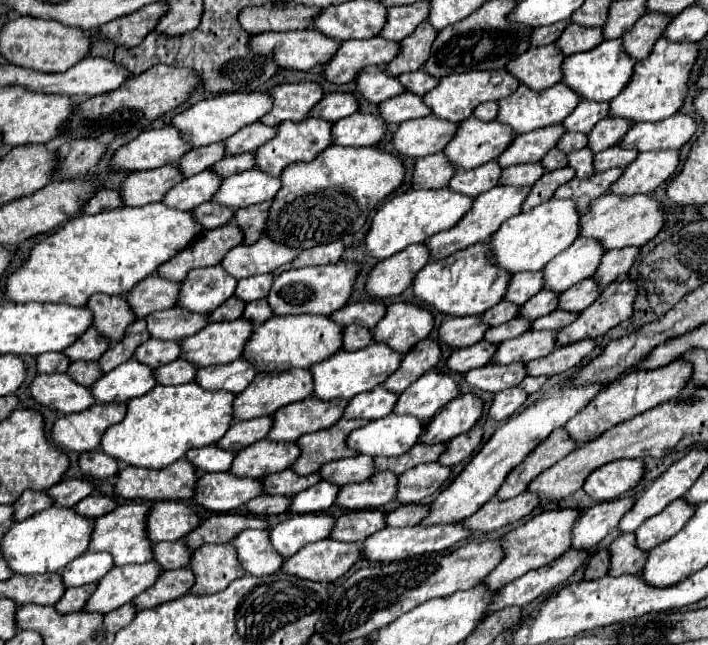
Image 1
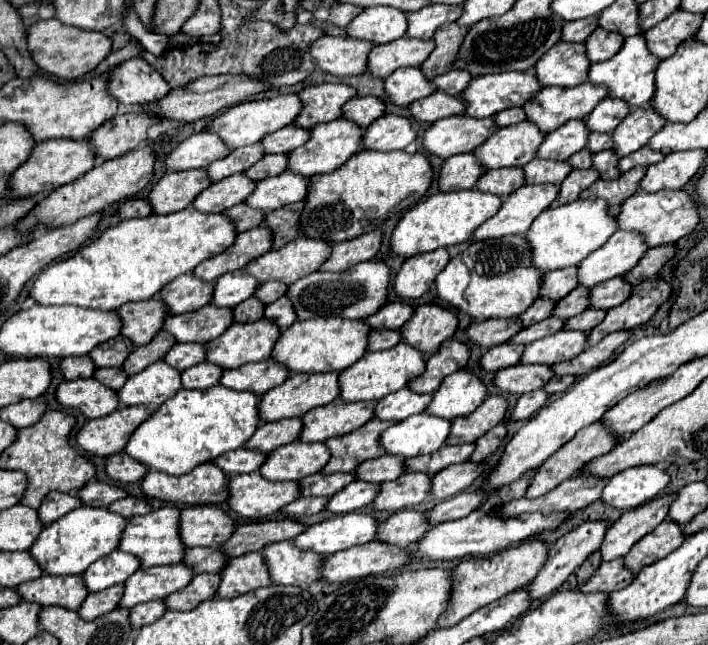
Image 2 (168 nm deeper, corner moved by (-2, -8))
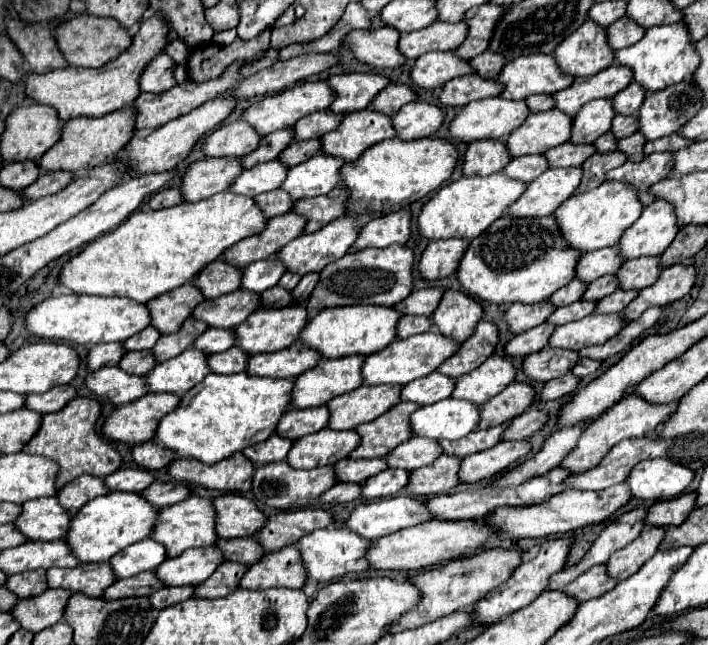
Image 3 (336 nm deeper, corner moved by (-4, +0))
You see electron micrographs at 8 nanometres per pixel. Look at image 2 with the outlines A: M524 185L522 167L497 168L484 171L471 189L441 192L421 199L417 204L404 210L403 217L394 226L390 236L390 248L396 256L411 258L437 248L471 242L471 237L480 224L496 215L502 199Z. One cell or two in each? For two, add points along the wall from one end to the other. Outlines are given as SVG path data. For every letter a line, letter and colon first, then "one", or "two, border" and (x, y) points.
A: two, border (472, 187), (480, 191), (494, 193), (501, 200)

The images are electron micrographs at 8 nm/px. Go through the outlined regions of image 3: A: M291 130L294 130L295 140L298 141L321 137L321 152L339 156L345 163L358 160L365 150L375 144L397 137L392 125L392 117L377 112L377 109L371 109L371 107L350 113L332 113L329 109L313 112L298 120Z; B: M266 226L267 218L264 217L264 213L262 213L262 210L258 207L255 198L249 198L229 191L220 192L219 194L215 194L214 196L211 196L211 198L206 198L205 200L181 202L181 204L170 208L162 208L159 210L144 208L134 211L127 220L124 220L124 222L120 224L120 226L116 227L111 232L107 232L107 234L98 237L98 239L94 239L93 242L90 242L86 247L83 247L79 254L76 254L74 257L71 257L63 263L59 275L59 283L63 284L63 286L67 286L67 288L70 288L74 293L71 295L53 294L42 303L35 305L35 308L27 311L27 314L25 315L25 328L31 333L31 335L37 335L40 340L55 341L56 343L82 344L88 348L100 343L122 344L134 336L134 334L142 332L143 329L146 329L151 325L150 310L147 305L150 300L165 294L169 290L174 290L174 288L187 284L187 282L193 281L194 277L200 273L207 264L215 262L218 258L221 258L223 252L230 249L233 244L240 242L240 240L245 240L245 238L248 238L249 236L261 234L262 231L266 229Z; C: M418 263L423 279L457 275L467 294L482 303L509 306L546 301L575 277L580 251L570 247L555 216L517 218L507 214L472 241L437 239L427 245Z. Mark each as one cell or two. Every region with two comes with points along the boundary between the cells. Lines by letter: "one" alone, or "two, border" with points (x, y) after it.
A: two, border (345, 113), (337, 126), (327, 131), (321, 137)
B: two, border (74, 293), (126, 296), (146, 303)
C: two, border (470, 241), (458, 262), (456, 273)

